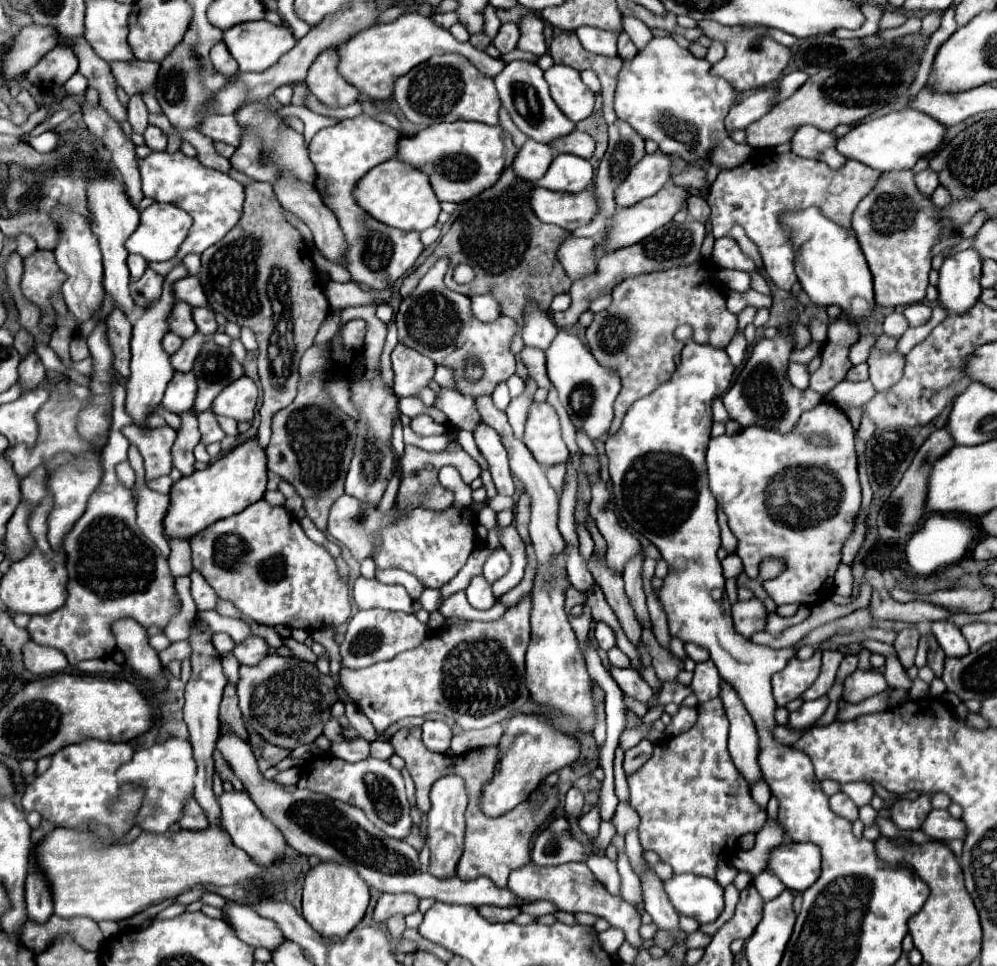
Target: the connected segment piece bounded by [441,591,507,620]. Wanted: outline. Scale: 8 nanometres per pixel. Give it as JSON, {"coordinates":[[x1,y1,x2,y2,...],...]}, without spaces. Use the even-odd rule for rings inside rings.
{"coordinates":[[465,591,449,596,441,606,441,614,445,618,463,618,463,620,497,620,503,616,505,610,507,608,499,604,495,604,489,610,475,610,467,601]]}

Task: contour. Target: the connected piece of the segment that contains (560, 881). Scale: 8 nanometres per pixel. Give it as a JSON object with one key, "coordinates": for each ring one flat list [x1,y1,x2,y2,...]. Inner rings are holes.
{"coordinates":[[533,862,525,868,513,870,509,874,509,884,507,884,509,892,515,896,517,904,521,906,523,902,537,902,537,900,547,900,553,902,559,910,565,912,589,912,595,916,605,918,611,926,621,928,625,932,625,938,631,942,631,946,639,948,641,946,641,938,639,938,639,926,641,926,641,918,635,910,635,906,631,906,629,902,609,894,605,890,603,884,597,882,597,878,593,876,593,872,587,868,585,862,571,862,571,864,563,864,563,866,535,866]]}

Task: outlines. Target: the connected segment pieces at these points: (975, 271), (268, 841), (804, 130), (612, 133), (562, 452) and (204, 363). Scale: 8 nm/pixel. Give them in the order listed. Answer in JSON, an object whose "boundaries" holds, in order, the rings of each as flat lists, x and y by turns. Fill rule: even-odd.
{"boundaries":[[[963,250,943,262,939,268,939,304,949,316,961,316,973,308,981,296,981,258,975,250]],[[245,790,223,792,221,796,217,796,217,802,221,806,221,826,229,832,229,836,239,848,243,848,251,858,255,858,255,862,259,862,261,866,269,866,273,860,285,856,287,842,283,842,283,834,279,834,279,830,275,830,275,826,271,826,271,822,263,818,263,814]],[[801,126,793,140,791,140,791,150,799,154,801,158,815,158,823,160,831,168,841,168,847,158,837,152,837,136,833,132,819,130,815,126]],[[615,122,613,126,609,126,609,148,605,152,605,158,601,160,601,166,597,170,597,176,595,176,595,184,593,184,593,192,595,192,595,198,597,198,597,204,599,204,599,212,595,214,595,218,583,226,583,228,577,228,573,234,575,236,587,236,587,238,597,238,609,218,615,214,617,210,617,204,615,204,615,190,617,186,627,178,629,170,645,156,645,150,643,150,643,138,639,138,639,134,635,134,635,130,631,130,631,126,627,126,625,122]],[[533,402,523,442,543,466,553,466,569,458,569,450,561,438,559,416,549,402]],[[209,340,195,358,193,374,197,378,197,398,193,408,197,412,205,412,225,386,243,376,243,368,229,348,217,346,213,340]]]}

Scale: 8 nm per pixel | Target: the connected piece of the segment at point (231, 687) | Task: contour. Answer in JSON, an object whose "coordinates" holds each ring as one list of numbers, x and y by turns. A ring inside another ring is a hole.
{"coordinates":[[229,682,223,690,223,700,221,700,221,716,219,720,223,724,227,724,235,734,239,734,239,738,247,740,247,730,243,726,243,718,241,718,241,710,237,706,237,692,235,692,235,684]]}

